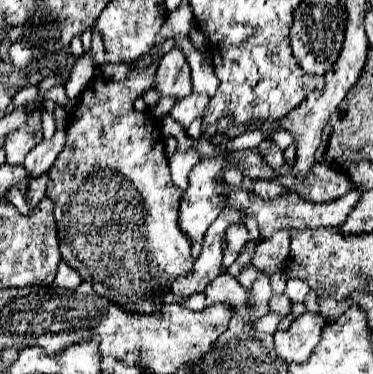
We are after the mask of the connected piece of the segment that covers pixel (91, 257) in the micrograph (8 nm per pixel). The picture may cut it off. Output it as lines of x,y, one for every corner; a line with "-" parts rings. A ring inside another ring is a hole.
156,53
154,63
146,65
144,69
138,69
136,65
132,65
128,77
122,79
122,81
112,81
112,79
106,79
106,77
94,77
88,83
88,87
80,93
80,97
78,97
78,101
76,101
70,117
68,117
66,147
58,155
56,165
52,165
52,169
48,171
48,191
46,191
48,199
54,201
54,215
56,215
56,229
58,229
62,259
74,271
78,271
84,281
90,279
90,283
92,283
92,287
98,295
106,297
108,301
116,303
118,307
122,307
126,311
136,311
136,313
160,311
160,287
164,287
166,283
172,283
176,277
182,277
182,275
190,273
192,265
194,265
194,259
190,255
190,239
186,239
186,235
178,227
178,207
180,207
182,189
178,189
170,179
170,167
168,167
168,157
166,157
166,149
164,149
164,137
162,137
162,131
160,131
160,123
148,111
136,111
134,109
134,99
138,95
142,95
144,91
148,91
150,87
154,87
154,67
156,67
160,57
162,57
162,53

